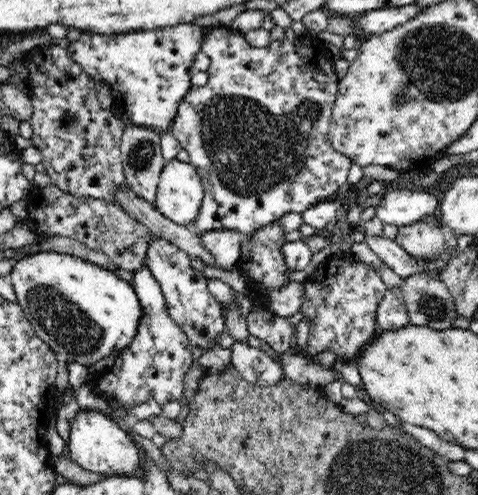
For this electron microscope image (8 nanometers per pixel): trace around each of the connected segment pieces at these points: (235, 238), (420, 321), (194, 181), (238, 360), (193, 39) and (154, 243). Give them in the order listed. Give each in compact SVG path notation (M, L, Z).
M208 230L200 238L221 269L232 271L241 264L241 242L245 237L237 230Z
M419 273L404 279L401 288L411 324L441 331L452 328L459 314L442 280Z
M170 160L160 176L155 208L170 221L191 227L205 194L201 180L191 163Z
M234 342L230 349L231 365L251 384L276 386L287 377L282 365L257 347L246 342Z
M178 24L178 26L166 26L166 28L158 28L156 30L138 30L138 32L126 32L126 34L112 34L112 36L106 36L105 34L92 34L91 32L82 32L80 38L67 46L73 59L81 66L81 69L94 80L104 82L111 88L111 92L114 94L115 104L118 107L119 112L125 114L124 119L132 125L142 126L155 130L159 135L160 133L170 130L172 120L176 118L176 112L178 112L178 104L184 100L184 96L192 88L192 82L190 81L191 73L188 70L192 68L194 62L194 56L200 52L202 48L202 42L204 42L204 36L208 34L211 27L199 26L192 24Z
M155 235L148 242L143 263L148 265L150 273L163 290L170 318L177 322L193 347L197 346L208 351L214 348L216 338L222 334L222 330L225 330L225 305L216 301L210 294L204 274L192 268L190 259L191 257L182 249L159 235Z

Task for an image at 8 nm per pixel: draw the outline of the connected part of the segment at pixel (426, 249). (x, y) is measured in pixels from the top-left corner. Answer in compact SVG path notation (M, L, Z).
M424 220L411 226L398 228L398 236L394 240L410 256L428 261L443 255L446 251L451 251L444 245L444 235L442 234L441 226L435 220Z

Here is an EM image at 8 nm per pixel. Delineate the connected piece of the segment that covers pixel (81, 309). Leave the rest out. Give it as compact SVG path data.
M40 250L18 260L11 276L17 302L22 307L24 316L30 321L36 334L55 352L59 361L78 362L89 368L104 356L118 356L124 348L128 348L138 332L138 322L142 318L140 299L130 283L106 267L69 254Z

